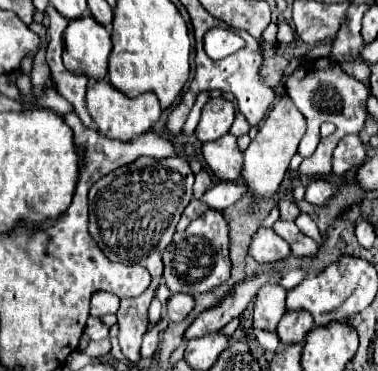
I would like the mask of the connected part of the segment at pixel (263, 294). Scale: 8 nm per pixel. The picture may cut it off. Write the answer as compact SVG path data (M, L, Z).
M267 284L255 296L253 306L253 326L257 330L275 332L279 318L285 312L285 290L277 284Z

